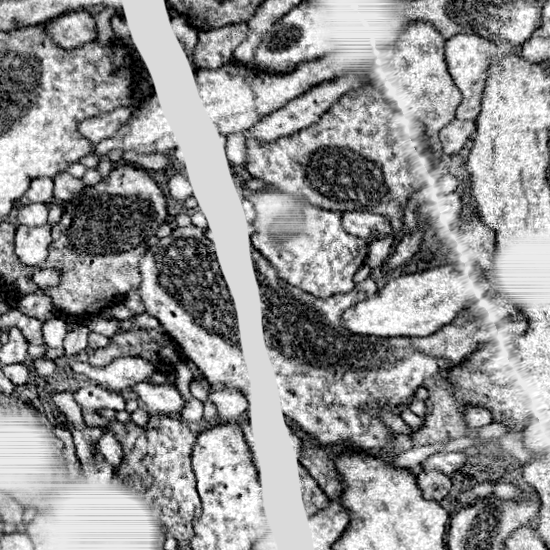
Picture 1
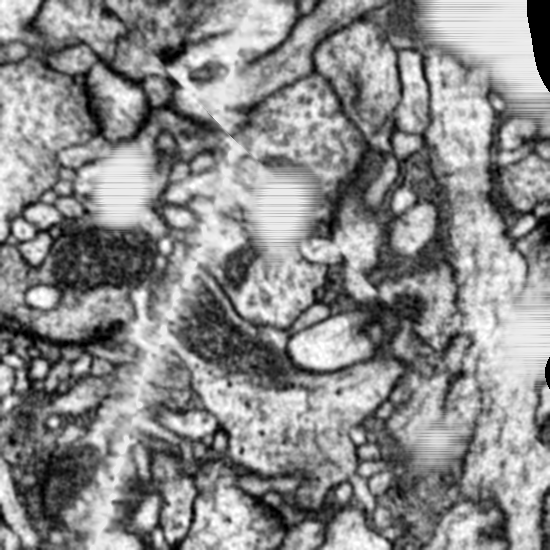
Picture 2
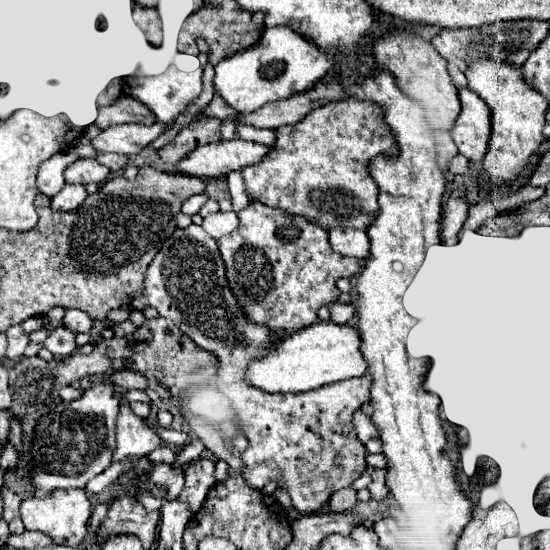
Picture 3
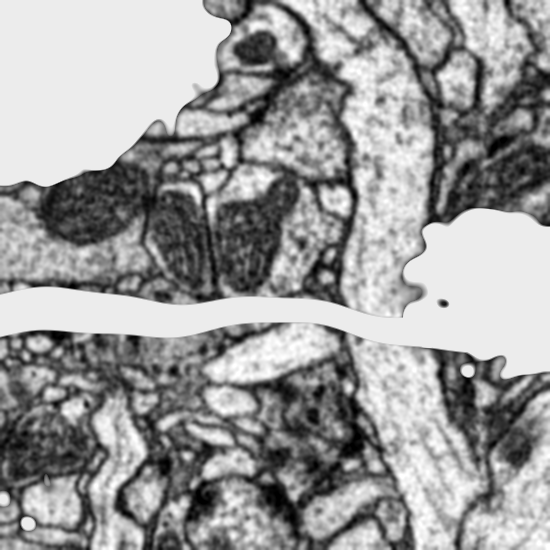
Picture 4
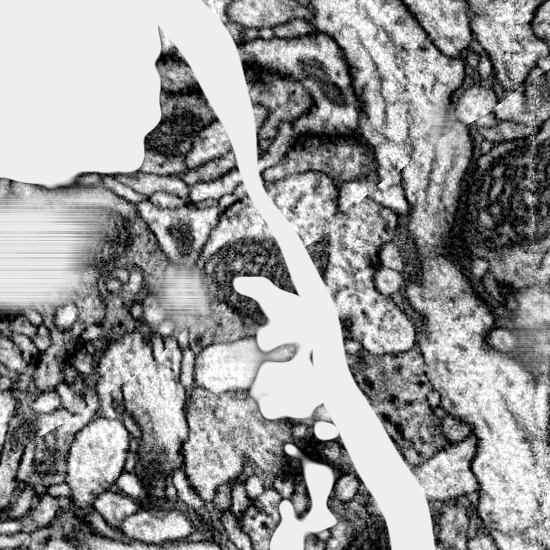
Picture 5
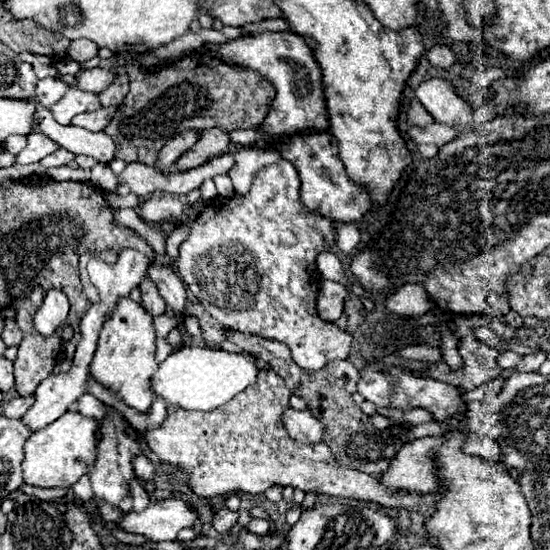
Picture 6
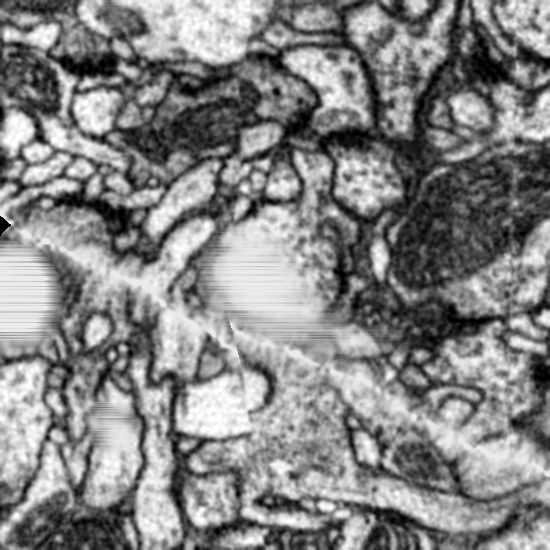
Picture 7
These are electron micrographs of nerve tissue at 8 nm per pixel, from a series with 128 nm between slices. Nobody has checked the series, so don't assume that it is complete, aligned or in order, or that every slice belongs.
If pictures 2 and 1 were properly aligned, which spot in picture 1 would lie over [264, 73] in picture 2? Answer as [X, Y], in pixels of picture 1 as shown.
[328, 67]

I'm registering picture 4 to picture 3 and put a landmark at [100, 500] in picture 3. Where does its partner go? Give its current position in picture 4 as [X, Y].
[92, 493]

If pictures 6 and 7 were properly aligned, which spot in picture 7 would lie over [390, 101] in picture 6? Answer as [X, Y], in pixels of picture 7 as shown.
[426, 109]

